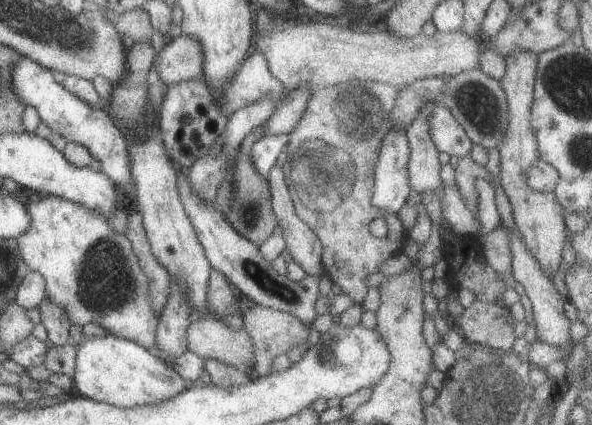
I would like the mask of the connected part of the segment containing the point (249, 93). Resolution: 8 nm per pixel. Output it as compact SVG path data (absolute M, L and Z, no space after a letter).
M254 51L243 60L234 74L223 82L214 102L221 115L228 118L241 106L252 101L271 98L277 103L283 94L285 89L269 73L265 56Z

